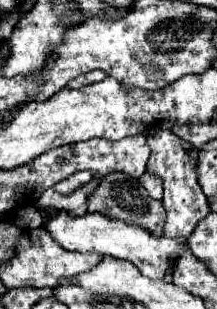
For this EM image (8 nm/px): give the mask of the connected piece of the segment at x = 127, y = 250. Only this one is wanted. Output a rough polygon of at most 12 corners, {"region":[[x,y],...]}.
{"region":[[100,213],[50,217],[66,251],[102,253],[162,279],[188,249]]}

